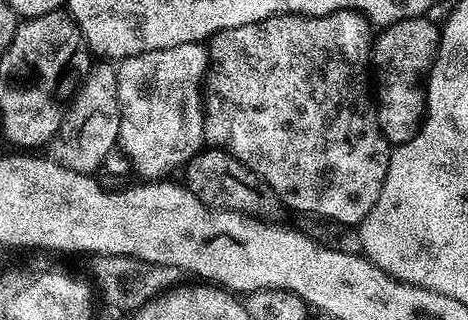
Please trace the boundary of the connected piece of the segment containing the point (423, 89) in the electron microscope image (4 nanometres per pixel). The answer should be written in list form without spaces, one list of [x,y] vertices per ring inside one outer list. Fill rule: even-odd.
[[[406,18],[397,20],[392,26],[382,27],[380,36],[374,43],[370,65],[374,67],[373,78],[379,81],[377,86],[377,109],[379,112],[379,127],[381,132],[387,137],[392,147],[405,144],[417,136],[420,126],[423,125],[425,111],[427,109],[427,87],[425,79],[431,73],[431,65],[435,63],[435,53],[439,50],[439,36],[441,30],[430,18]]]

